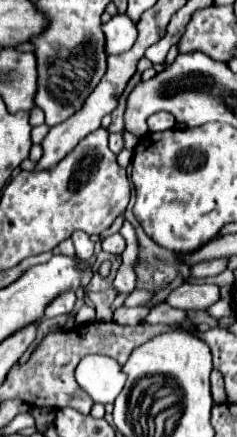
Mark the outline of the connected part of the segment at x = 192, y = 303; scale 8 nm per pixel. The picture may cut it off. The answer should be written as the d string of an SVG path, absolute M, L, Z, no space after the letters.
M184 281L180 287L172 289L172 293L166 297L166 303L184 311L202 311L216 303L220 299L220 289L216 285L198 285Z

